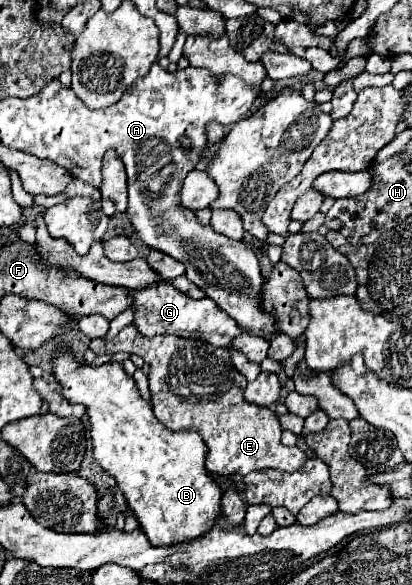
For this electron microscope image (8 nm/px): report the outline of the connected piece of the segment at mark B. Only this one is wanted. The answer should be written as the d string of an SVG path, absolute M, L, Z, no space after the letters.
M59 350L53 358L53 372L57 382L63 388L65 398L73 404L83 404L87 408L91 420L91 438L93 438L93 454L95 460L115 478L117 486L127 498L129 508L139 520L141 530L149 538L153 546L171 546L179 542L191 542L193 538L201 538L207 530L217 524L221 516L221 488L205 470L207 446L203 438L195 430L169 430L163 426L151 410L151 402L143 400L135 380L127 376L121 364L103 364L103 366L87 366L77 364L73 354Z

